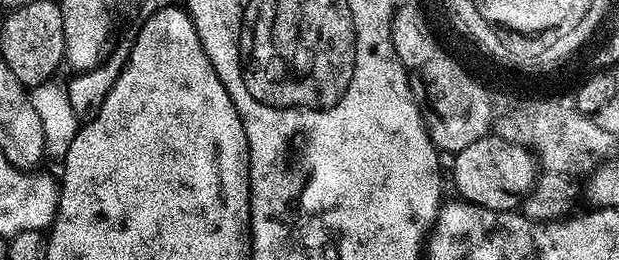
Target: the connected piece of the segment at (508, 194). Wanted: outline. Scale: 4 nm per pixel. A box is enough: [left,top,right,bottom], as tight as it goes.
[449,135,537,211]

